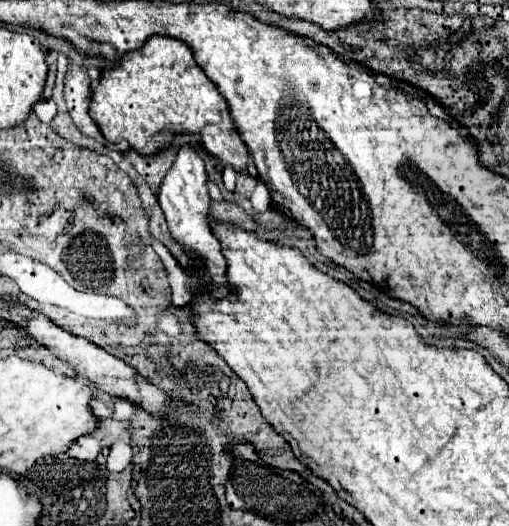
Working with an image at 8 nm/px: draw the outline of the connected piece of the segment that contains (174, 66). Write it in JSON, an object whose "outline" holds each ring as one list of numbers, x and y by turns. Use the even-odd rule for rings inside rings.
{"outline":[[153,35,139,51,127,53,121,61,123,67,113,67,111,71,103,71,103,77,99,79,97,89,91,95,91,117,99,125,105,141,119,143,127,141,131,149,135,149,143,157,151,157,163,149,167,149,173,143,175,135,199,135,201,145,217,159,223,161,223,165,233,167,237,173,247,173,247,161,249,151,243,143,231,115,227,101,217,91,215,83,207,79,203,69,195,63,191,49,173,37,161,37]]}

